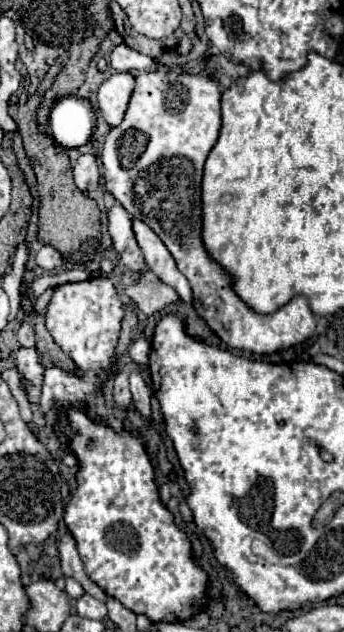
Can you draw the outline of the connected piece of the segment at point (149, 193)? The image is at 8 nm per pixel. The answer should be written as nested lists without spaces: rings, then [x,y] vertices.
[[[157,68],[137,74],[137,86],[131,94],[131,102],[123,122],[105,138],[101,162],[107,192],[133,216],[143,220],[163,240],[173,254],[179,270],[185,274],[193,288],[193,308],[205,320],[205,324],[231,348],[239,348],[251,354],[273,354],[297,346],[315,334],[315,316],[305,296],[295,296],[289,304],[281,306],[273,314],[253,312],[233,290],[229,274],[209,258],[201,242],[201,178],[203,164],[209,150],[215,146],[221,128],[221,90],[217,80],[209,74],[179,74],[169,68]]]

